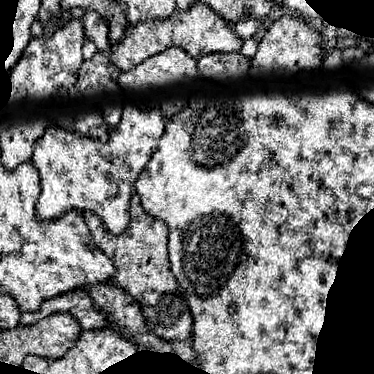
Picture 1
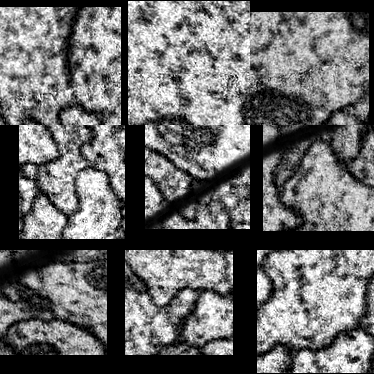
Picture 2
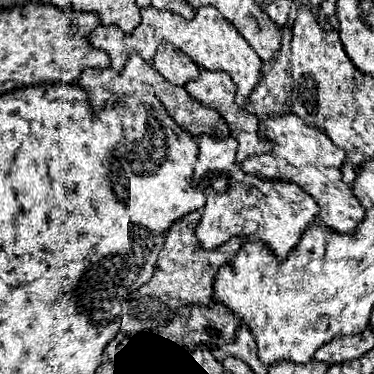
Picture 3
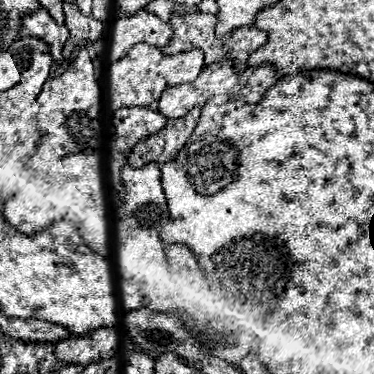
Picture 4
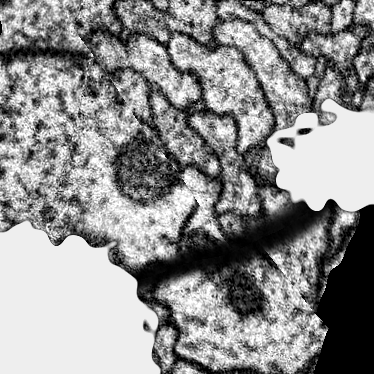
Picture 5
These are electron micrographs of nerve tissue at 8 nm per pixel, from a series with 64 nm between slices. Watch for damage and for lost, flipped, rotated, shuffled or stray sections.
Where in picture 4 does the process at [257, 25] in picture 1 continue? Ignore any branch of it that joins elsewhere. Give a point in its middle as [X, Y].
[164, 8]

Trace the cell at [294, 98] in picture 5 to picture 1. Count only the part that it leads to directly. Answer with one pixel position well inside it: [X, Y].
[200, 32]

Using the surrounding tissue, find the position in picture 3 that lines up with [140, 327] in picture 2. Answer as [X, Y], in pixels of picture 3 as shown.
[357, 127]

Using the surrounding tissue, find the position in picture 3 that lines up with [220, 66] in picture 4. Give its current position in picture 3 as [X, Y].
[136, 55]

